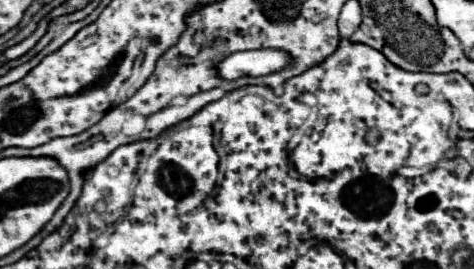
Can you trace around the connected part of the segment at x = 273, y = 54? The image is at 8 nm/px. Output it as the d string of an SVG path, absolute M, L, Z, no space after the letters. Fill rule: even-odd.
M257 49L257 51L239 51L231 53L217 63L217 73L225 81L233 81L243 75L259 77L285 69L291 63L289 55L279 49Z

